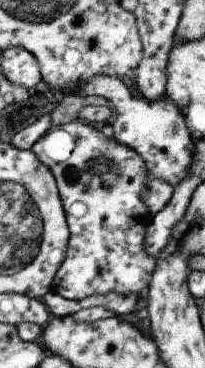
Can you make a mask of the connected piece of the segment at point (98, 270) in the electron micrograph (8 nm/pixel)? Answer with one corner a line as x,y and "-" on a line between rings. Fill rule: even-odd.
82,119
63,125
62,127
50,129
42,139
39,139
36,142
36,145
34,145
31,150
34,151
34,153
36,153
36,155
38,155
38,157
53,171
53,174
57,179
58,187
61,191
69,226
72,231
72,237
69,241
69,253
66,261
62,264
61,269
58,270
57,277
54,278
51,291
66,299
80,301
93,295
102,295
107,294
108,292
116,292
117,294
126,295
138,294
140,291
146,290
150,274
154,269
156,256
147,256
144,249
144,235
148,233
148,225
152,215
150,215
149,211
146,209
145,203
142,203
141,200
141,193
142,190
145,190
145,183
148,182
149,173
146,171
144,160
140,155
129,147
126,147
124,144
115,142
114,139
106,139
105,136
101,134
99,126
85,123

